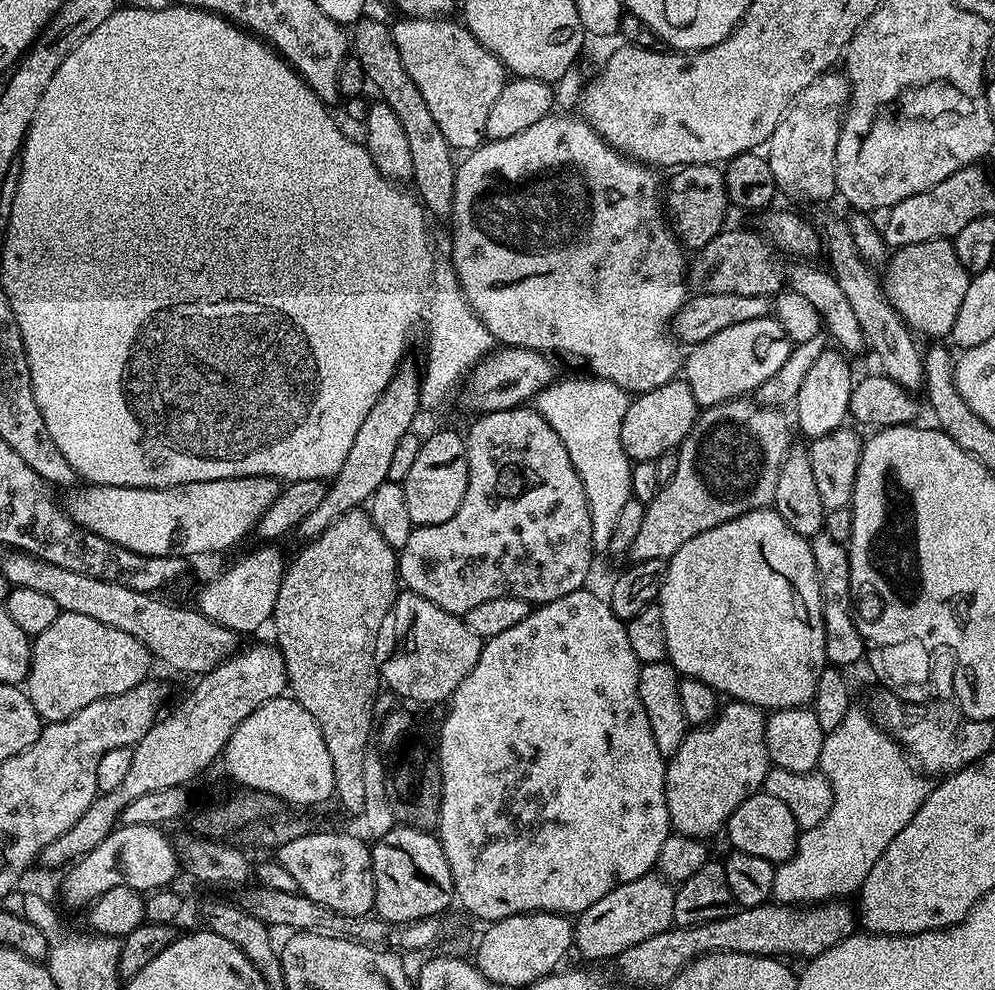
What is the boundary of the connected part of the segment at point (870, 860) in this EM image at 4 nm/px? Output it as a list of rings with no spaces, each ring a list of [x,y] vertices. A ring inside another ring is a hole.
[[[849,707],[836,729],[825,735],[822,746],[818,768],[830,782],[834,794],[830,814],[826,814],[826,818],[818,826],[803,829],[796,841],[795,854],[776,868],[772,886],[773,901],[793,906],[811,906],[848,898],[851,892],[853,895],[866,874],[870,874],[874,862],[882,858],[882,850],[886,850],[886,846],[894,842],[894,837],[905,828],[910,818],[914,818],[914,814],[928,797],[929,777],[913,767],[904,749],[877,726],[865,709],[863,712],[856,707]]]

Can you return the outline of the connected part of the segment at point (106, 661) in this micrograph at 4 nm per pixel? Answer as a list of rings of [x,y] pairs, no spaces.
[[[61,612],[47,630],[32,640],[26,691],[41,721],[65,720],[98,698],[126,694],[126,690],[144,683],[152,664],[154,657],[138,638],[114,630],[114,626],[102,626],[95,618],[86,618],[86,614]]]

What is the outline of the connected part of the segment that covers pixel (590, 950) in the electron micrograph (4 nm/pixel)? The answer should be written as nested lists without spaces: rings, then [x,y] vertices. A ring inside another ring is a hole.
[[[649,874],[610,890],[606,898],[598,898],[594,906],[575,917],[575,951],[580,951],[588,962],[611,961],[620,956],[622,950],[630,950],[630,946],[638,946],[638,942],[646,942],[646,938],[662,934],[673,927],[675,897],[676,888],[659,874]]]

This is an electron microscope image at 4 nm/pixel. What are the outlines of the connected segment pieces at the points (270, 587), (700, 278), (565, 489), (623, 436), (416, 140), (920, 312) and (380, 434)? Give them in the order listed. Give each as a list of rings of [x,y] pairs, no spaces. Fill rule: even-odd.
[[[268,546],[260,547],[264,548],[256,548],[253,552],[246,553],[241,560],[234,561],[225,572],[220,572],[213,578],[212,584],[206,585],[200,592],[200,604],[198,604],[200,613],[237,634],[256,632],[263,624],[267,625],[272,619],[274,602],[278,602],[278,590],[282,586],[286,556],[284,560],[283,554],[278,549]]]
[[[720,231],[691,257],[686,268],[686,280],[697,293],[706,294],[758,294],[775,297],[782,288],[782,268],[776,265],[777,253],[759,231]]]
[[[521,406],[510,410],[498,410],[497,412],[485,412],[475,417],[476,421],[466,431],[466,443],[468,446],[468,485],[466,486],[466,498],[462,498],[462,506],[458,506],[458,514],[450,518],[450,522],[441,524],[421,524],[413,527],[406,546],[398,552],[398,576],[403,587],[409,592],[416,592],[422,598],[434,602],[442,610],[457,614],[467,614],[478,606],[478,602],[490,602],[490,598],[522,598],[533,606],[549,604],[554,598],[562,598],[571,592],[579,592],[585,587],[588,580],[588,571],[592,568],[592,535],[590,534],[590,522],[588,521],[588,503],[586,492],[582,490],[582,482],[570,462],[570,456],[562,446],[558,434],[542,418],[535,407]]]
[[[677,378],[669,384],[658,386],[649,392],[639,393],[629,403],[626,414],[620,423],[620,442],[622,450],[633,462],[641,460],[656,461],[664,452],[679,449],[680,443],[692,428],[698,415],[698,405],[690,386]]]
[[[364,18],[355,25],[350,36],[350,48],[354,59],[362,62],[362,70],[366,74],[369,85],[374,89],[383,103],[398,114],[398,123],[406,134],[410,145],[410,155],[414,161],[414,174],[411,183],[416,184],[418,199],[429,213],[436,216],[451,217],[454,206],[454,186],[456,185],[457,161],[452,161],[454,150],[446,142],[442,130],[438,130],[438,122],[430,115],[430,109],[422,98],[418,86],[414,86],[414,78],[406,74],[406,66],[402,66],[402,54],[398,54],[398,46],[394,46],[391,27],[380,20]]]
[[[927,240],[897,248],[888,256],[882,268],[885,296],[904,323],[921,337],[951,337],[954,318],[958,318],[958,306],[962,306],[969,279],[969,272],[962,262],[958,262],[958,254],[948,240]]]
[[[405,363],[397,368],[392,376],[392,381],[378,394],[378,402],[366,414],[366,419],[362,421],[362,426],[358,429],[358,435],[354,437],[354,443],[350,445],[350,454],[346,454],[346,462],[342,462],[342,470],[332,477],[328,484],[326,498],[322,498],[322,503],[313,510],[311,514],[306,514],[302,522],[294,529],[294,536],[300,542],[317,540],[321,534],[342,518],[342,514],[357,511],[370,497],[378,486],[382,486],[390,474],[390,461],[394,450],[398,446],[399,440],[407,432],[413,431],[416,415],[422,412],[420,402],[420,381],[422,372],[419,367]]]

